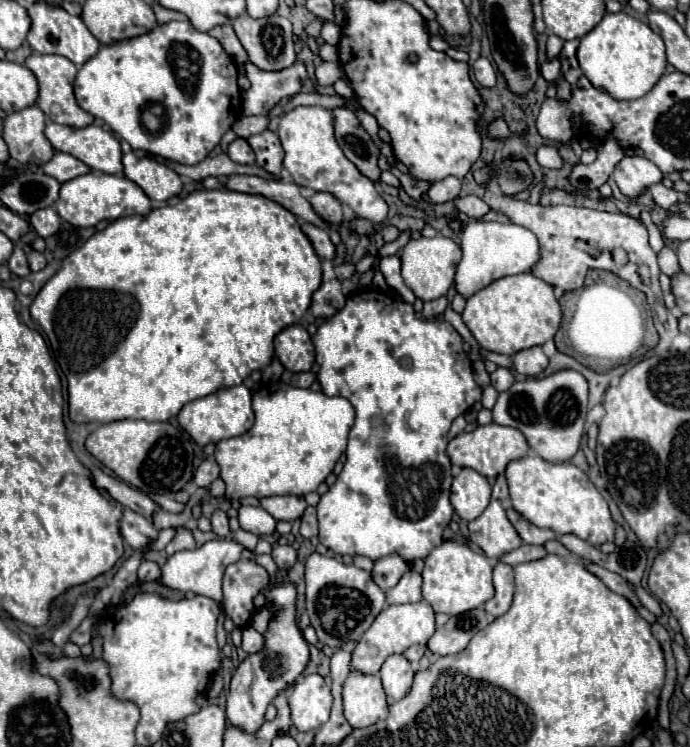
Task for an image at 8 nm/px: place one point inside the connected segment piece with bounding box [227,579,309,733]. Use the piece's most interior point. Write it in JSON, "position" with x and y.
{"position":[261,677]}

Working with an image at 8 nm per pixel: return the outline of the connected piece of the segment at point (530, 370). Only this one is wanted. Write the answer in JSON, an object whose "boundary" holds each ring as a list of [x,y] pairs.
{"boundary":[[[541,347],[523,349],[523,351],[519,351],[519,353],[513,357],[513,365],[515,365],[517,373],[527,375],[527,377],[541,375],[543,369],[547,367],[547,363],[549,363],[549,359],[545,357],[545,353],[543,353]]]}

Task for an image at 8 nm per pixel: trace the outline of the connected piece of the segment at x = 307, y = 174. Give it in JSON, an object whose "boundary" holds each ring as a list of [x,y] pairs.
{"boundary":[[[295,107],[279,121],[277,135],[285,149],[283,167],[291,173],[293,181],[313,191],[329,191],[341,203],[353,207],[357,217],[367,217],[375,224],[383,225],[387,219],[387,203],[377,193],[375,185],[363,177],[357,167],[343,155],[333,135],[333,113],[323,107]]]}

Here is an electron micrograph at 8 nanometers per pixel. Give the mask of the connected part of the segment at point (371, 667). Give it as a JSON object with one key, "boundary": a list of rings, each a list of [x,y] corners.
{"boundary":[[[417,601],[409,605],[389,605],[375,617],[373,625],[363,633],[361,641],[353,649],[351,667],[359,673],[373,675],[381,669],[383,661],[389,655],[403,653],[411,645],[425,645],[433,633],[435,633],[435,613],[427,601]]]}

